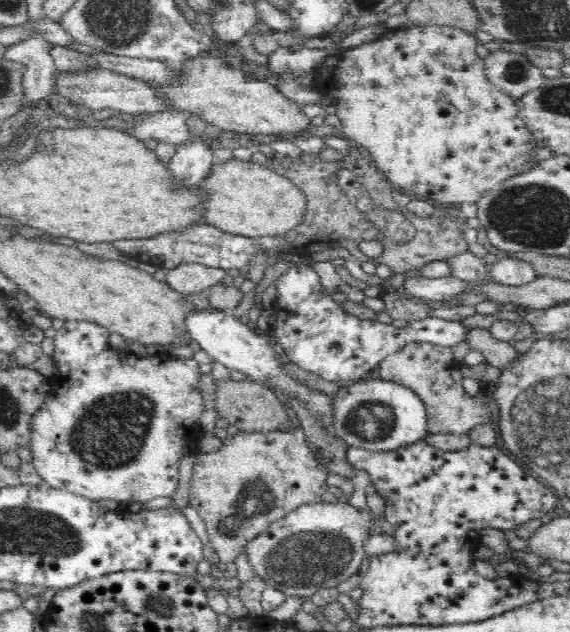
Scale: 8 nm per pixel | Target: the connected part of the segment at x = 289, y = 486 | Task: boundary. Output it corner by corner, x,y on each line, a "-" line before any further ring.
291,426
288,431
277,429
267,434
239,431
228,435
223,446
215,452
194,452
190,504
205,522
210,542
223,567
245,553
248,542
265,532
271,523
291,514
301,505
321,502
321,496
328,492
326,479
329,474
306,443
301,427

